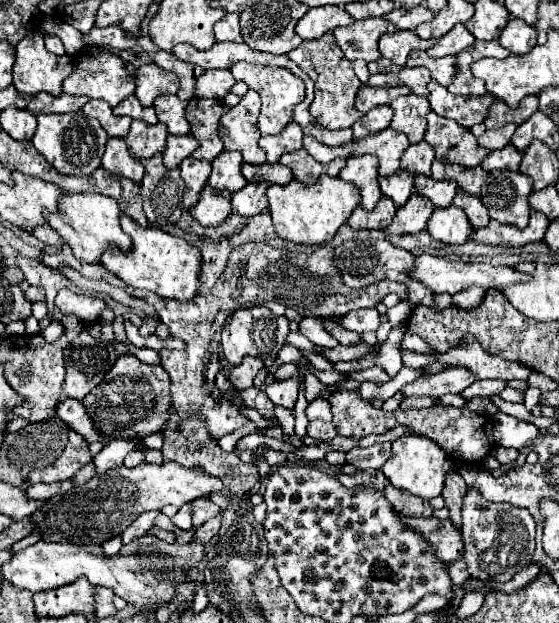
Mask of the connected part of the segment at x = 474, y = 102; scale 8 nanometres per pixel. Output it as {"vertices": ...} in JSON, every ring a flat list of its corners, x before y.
{"vertices":[[436,81,428,83,428,91,430,91,428,99,430,99,432,111,436,111,440,117,454,119,456,123,460,123,466,129,482,123,486,117,488,105,494,101,492,95,456,97,444,85,440,85]]}

